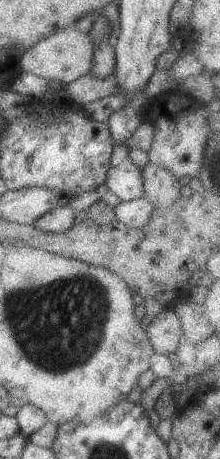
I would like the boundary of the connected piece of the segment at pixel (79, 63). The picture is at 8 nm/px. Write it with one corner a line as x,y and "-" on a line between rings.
78,23
68,25
48,37
44,37
28,49
19,62
19,70
32,73
48,82
71,83
90,74
93,65
94,39
89,33
80,31

